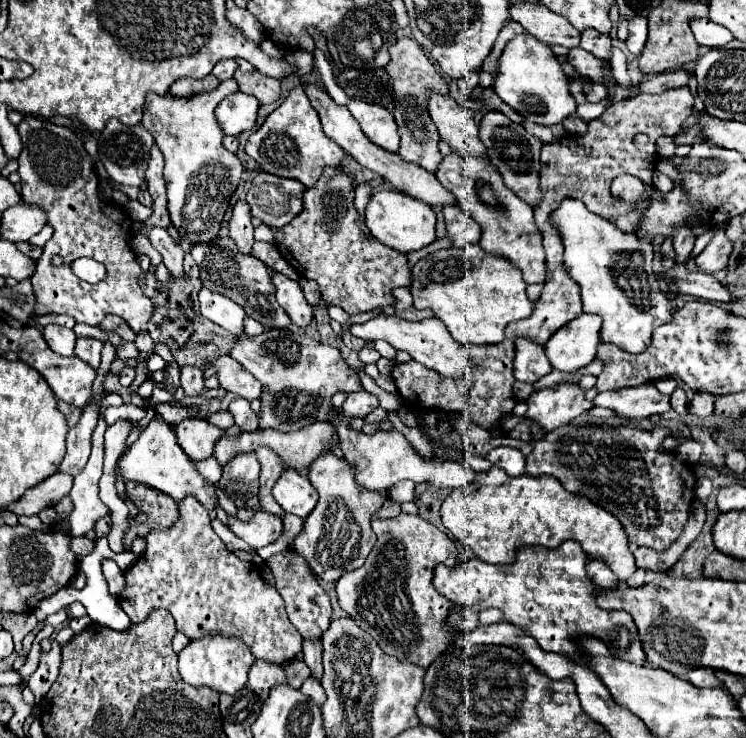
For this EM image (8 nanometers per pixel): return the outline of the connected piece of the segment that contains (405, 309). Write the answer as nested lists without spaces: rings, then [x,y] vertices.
[[[399,287],[393,291],[397,303],[395,303],[395,315],[407,319],[407,321],[423,321],[427,317],[433,317],[433,311],[431,309],[425,309],[425,311],[417,311],[413,307],[413,295],[409,291],[409,287]]]

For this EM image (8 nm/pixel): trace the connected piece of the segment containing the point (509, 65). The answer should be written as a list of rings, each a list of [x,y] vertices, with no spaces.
[[[527,33],[513,37],[505,45],[493,87],[507,105],[523,113],[527,121],[539,125],[563,123],[571,113],[577,111],[577,103],[569,91],[569,79],[561,71],[559,61],[555,59],[555,55],[547,45],[541,45]]]

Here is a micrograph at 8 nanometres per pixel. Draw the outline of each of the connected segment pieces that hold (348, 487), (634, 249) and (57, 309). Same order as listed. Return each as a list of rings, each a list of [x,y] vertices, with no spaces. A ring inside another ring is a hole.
[[[323,453],[311,463],[309,481],[319,491],[319,503],[305,519],[303,531],[293,541],[293,549],[307,559],[317,577],[337,581],[347,571],[359,569],[373,549],[377,537],[371,529],[371,517],[383,507],[387,493],[363,491],[359,483],[355,483],[351,467],[335,453]]]
[[[565,197],[549,215],[549,225],[561,233],[565,271],[579,285],[583,311],[603,319],[601,339],[611,341],[627,353],[641,353],[651,343],[651,333],[671,321],[671,303],[653,277],[653,247],[639,243],[635,235],[623,233],[611,221],[587,211],[585,203]]]
[[[27,115],[17,131],[23,139],[23,151],[19,155],[21,201],[41,207],[47,215],[47,223],[55,229],[53,237],[43,247],[43,255],[39,257],[37,269],[31,277],[37,295],[37,307],[33,313],[67,313],[77,323],[93,327],[111,313],[125,319],[135,333],[145,331],[155,313],[155,303],[139,285],[143,269],[131,249],[133,219],[123,211],[123,207],[101,199],[93,159],[85,151],[83,141],[71,129]],[[53,255],[61,255],[63,265],[55,267],[51,263]],[[79,257],[101,261],[107,267],[107,277],[97,285],[81,281],[71,271],[71,263]]]

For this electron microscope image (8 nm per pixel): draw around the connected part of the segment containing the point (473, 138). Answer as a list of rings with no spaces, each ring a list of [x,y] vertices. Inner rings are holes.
[[[429,91],[427,107],[439,135],[453,147],[453,151],[463,155],[485,155],[485,147],[477,137],[477,123],[473,111],[461,107],[453,97]]]

